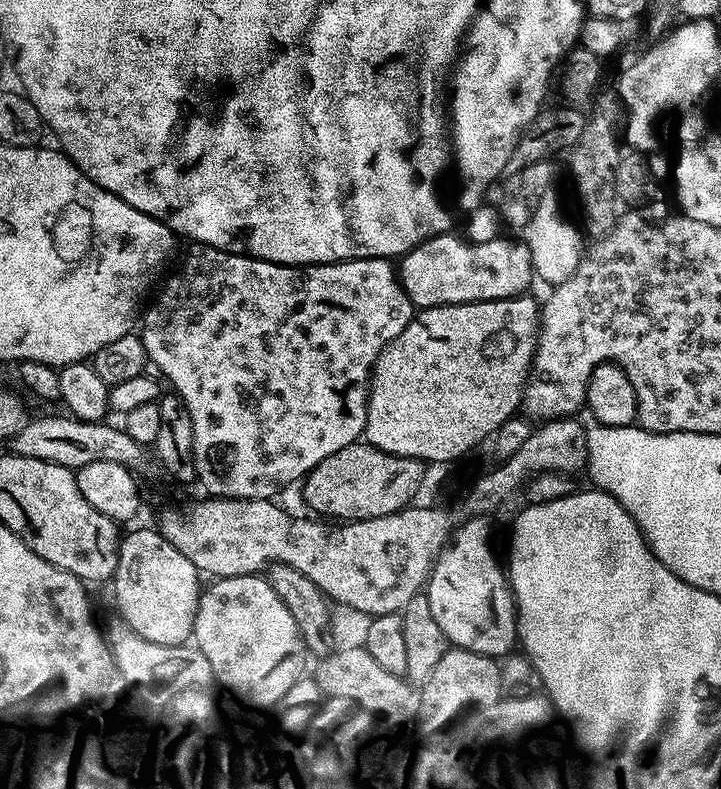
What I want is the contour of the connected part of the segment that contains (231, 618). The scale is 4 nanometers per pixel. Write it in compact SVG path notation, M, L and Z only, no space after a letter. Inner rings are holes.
M263 575L225 576L203 589L200 593L200 605L196 611L196 621L192 627L194 644L206 654L207 661L215 676L215 683L221 688L229 688L238 699L252 708L275 709L282 694L290 689L300 677L305 675L304 639L300 637L298 626L290 610L274 594Z

